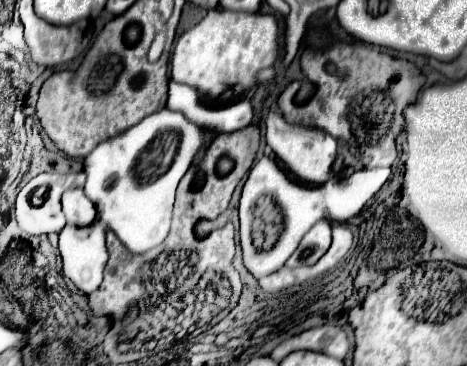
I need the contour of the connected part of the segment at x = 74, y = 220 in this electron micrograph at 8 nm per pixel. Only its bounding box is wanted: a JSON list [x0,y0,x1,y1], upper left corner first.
[62,188,96,226]

